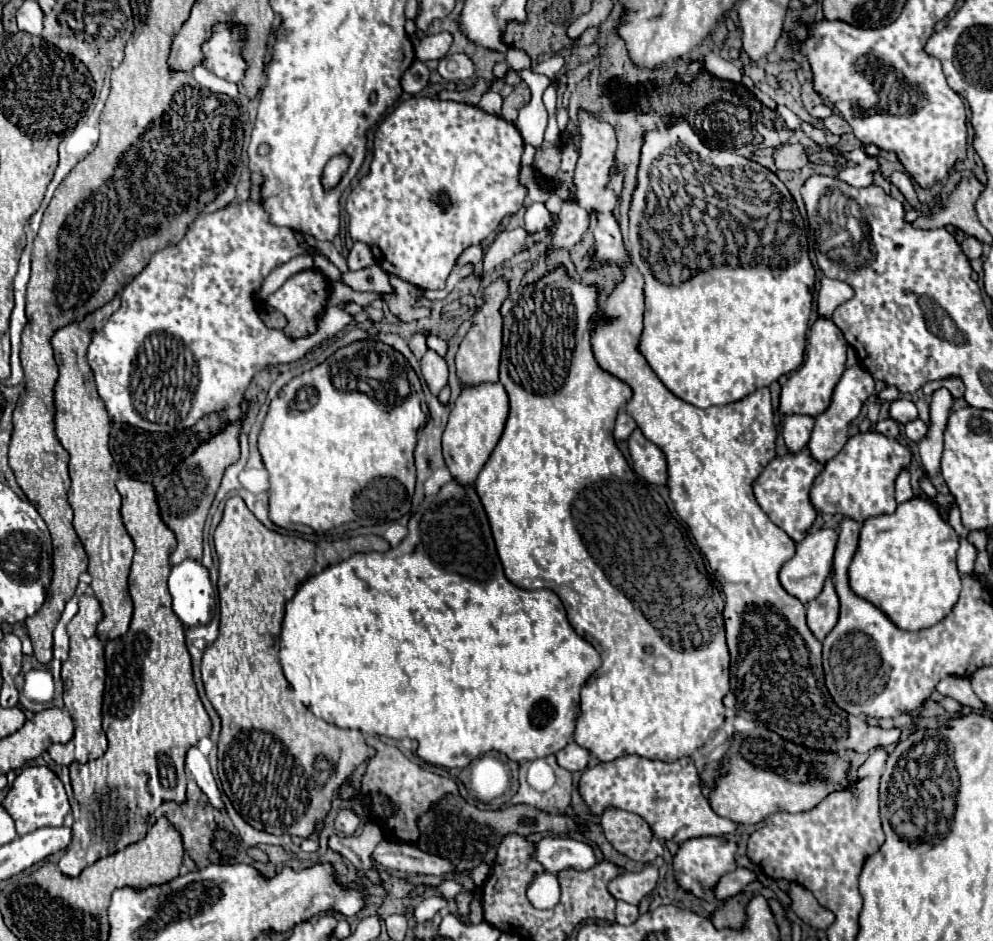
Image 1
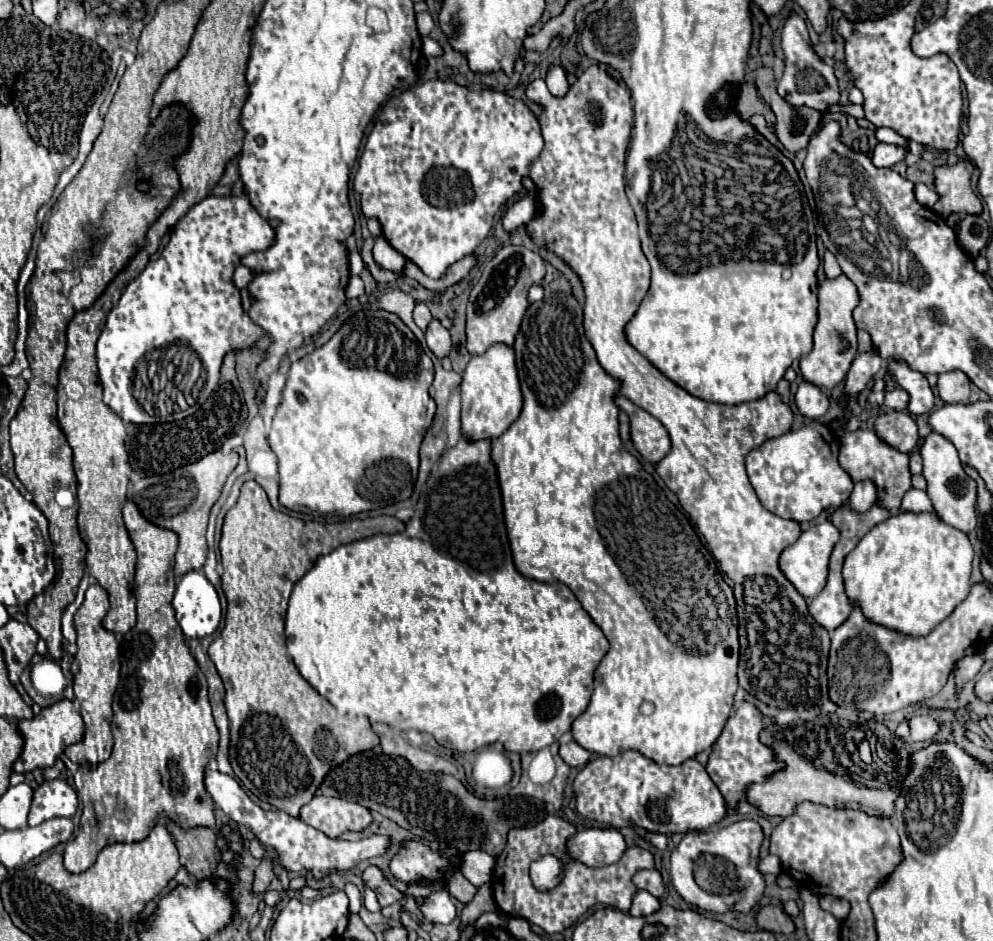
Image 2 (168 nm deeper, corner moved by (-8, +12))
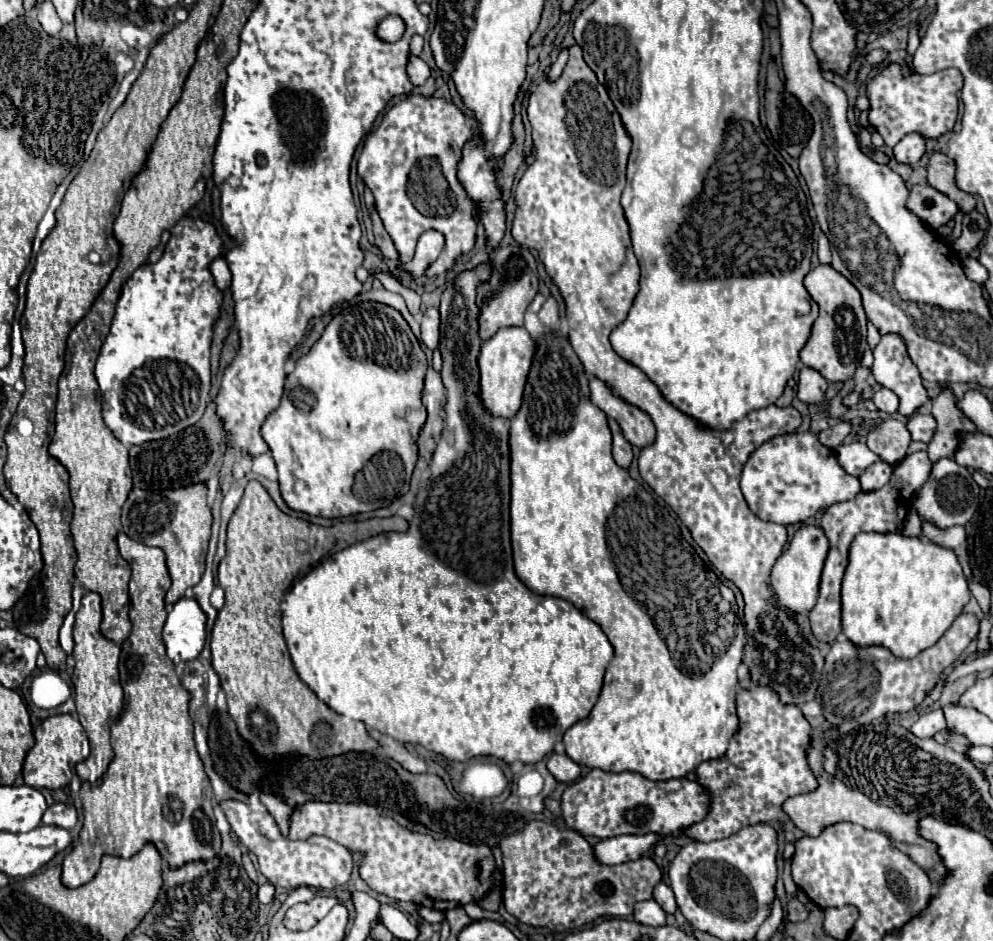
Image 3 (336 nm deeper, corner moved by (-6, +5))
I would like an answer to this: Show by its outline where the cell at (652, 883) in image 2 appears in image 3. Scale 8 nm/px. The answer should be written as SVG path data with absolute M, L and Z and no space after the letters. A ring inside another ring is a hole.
M659 882L655 886L655 892L653 892L653 898L661 904L661 908L667 912L667 914L675 914L677 910L677 902L675 902L675 894L671 892L671 888L663 882Z

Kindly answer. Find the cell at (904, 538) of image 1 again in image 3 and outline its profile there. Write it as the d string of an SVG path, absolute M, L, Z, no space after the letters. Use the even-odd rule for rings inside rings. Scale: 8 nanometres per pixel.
M899 532L859 534L849 550L849 566L841 590L841 626L843 634L855 646L885 646L897 658L915 658L921 650L933 646L969 602L965 574L953 550L925 538L909 538Z

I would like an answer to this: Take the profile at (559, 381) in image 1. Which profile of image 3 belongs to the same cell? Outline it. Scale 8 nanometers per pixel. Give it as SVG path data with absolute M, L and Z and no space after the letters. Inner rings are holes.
M545 334L537 342L537 352L533 360L533 368L527 378L523 406L511 420L511 544L513 544L513 562L519 580L541 596L557 596L571 602L575 608L583 610L587 618L601 626L605 636L615 648L615 658L607 668L605 682L597 704L591 714L573 724L565 736L565 754L587 768L601 768L605 772L639 772L647 780L671 780L683 778L691 770L695 770L701 762L719 758L727 752L729 740L737 732L739 720L735 714L735 694L737 694L737 666L743 656L745 646L745 626L739 616L739 608L735 602L735 594L729 586L717 580L709 580L709 572L705 562L697 556L693 546L681 536L681 530L675 518L669 514L665 506L661 506L641 484L637 484L629 472L615 464L611 456L611 432L607 426L607 416L589 400L589 382L585 368L577 354L573 352L569 340L559 340L555 334Z

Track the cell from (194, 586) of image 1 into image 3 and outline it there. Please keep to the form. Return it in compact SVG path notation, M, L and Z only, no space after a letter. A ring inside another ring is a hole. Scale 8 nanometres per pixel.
M191 596L173 604L163 628L167 656L177 666L179 662L195 660L205 644L205 614Z

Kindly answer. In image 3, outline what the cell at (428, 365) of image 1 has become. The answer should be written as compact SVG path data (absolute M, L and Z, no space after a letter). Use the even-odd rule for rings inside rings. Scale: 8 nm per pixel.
M429 306L423 312L421 318L421 340L429 350L435 350L439 346L439 310L435 306Z

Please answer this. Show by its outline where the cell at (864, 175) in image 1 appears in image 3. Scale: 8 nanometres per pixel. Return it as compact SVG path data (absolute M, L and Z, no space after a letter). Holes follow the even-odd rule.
M919 132L907 134L907 136L893 148L893 156L895 156L897 162L915 166L915 164L921 160L921 156L925 154L925 144L927 144L927 140L925 140L923 136L919 136Z

